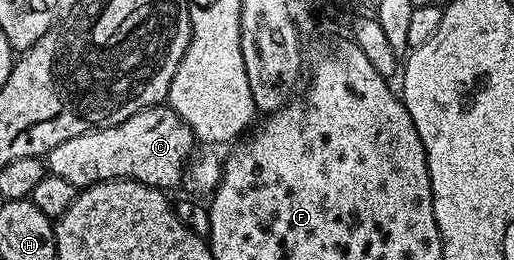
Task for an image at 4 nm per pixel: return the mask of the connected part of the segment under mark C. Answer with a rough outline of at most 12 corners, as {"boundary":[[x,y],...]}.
{"boundary":[[169,104],[44,155],[76,188],[130,178],[166,192],[196,139]]}

